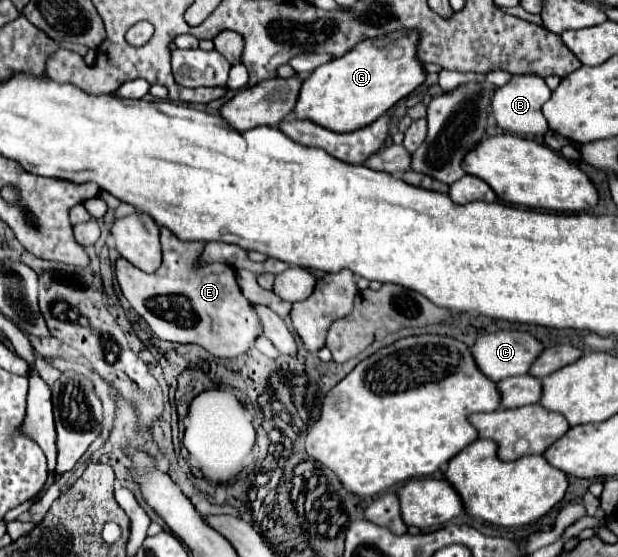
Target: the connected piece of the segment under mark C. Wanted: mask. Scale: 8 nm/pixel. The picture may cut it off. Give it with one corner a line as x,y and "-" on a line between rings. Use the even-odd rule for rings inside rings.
500,330
500,332
484,334
472,346
472,354
478,368
482,368
482,372
494,382
500,382
510,376
528,374
532,362
542,354
542,350
544,350
544,344
526,330

